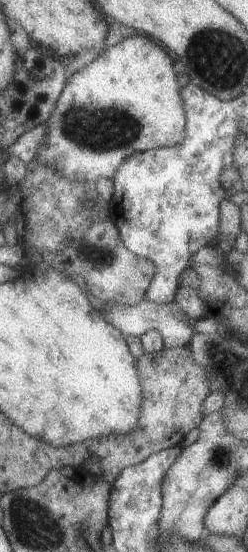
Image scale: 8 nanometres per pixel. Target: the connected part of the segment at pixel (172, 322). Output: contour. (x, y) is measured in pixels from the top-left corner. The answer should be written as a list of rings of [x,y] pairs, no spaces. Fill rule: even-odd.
[[[145,299],[138,305],[121,306],[112,302],[104,302],[104,305],[106,307],[102,309],[101,316],[106,323],[110,323],[112,327],[121,331],[124,336],[141,336],[144,331],[154,329],[163,338],[164,350],[176,349],[176,347],[188,347],[190,338],[194,333],[192,326],[188,323],[192,319],[180,309],[180,305],[176,301],[166,304],[155,304]]]

